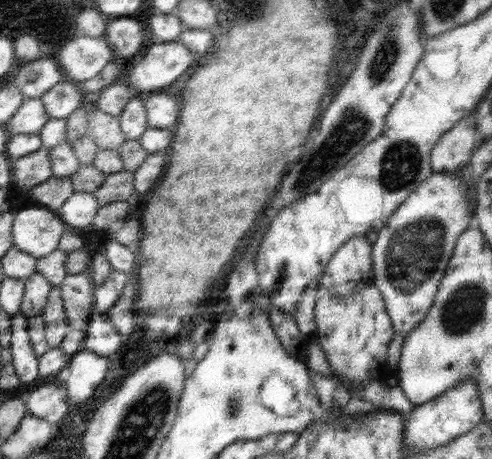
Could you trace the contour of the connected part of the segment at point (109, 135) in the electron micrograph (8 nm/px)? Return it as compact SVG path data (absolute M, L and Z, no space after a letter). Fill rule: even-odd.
M91 108L88 113L86 136L90 137L100 149L118 150L127 141L119 125L117 116Z

